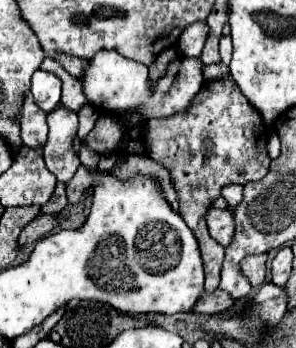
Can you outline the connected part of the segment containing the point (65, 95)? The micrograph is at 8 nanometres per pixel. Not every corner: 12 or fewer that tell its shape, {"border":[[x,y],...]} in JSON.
{"border":[[46,58],[42,70],[62,78],[62,106],[78,112],[90,104],[82,82],[56,60]]}

